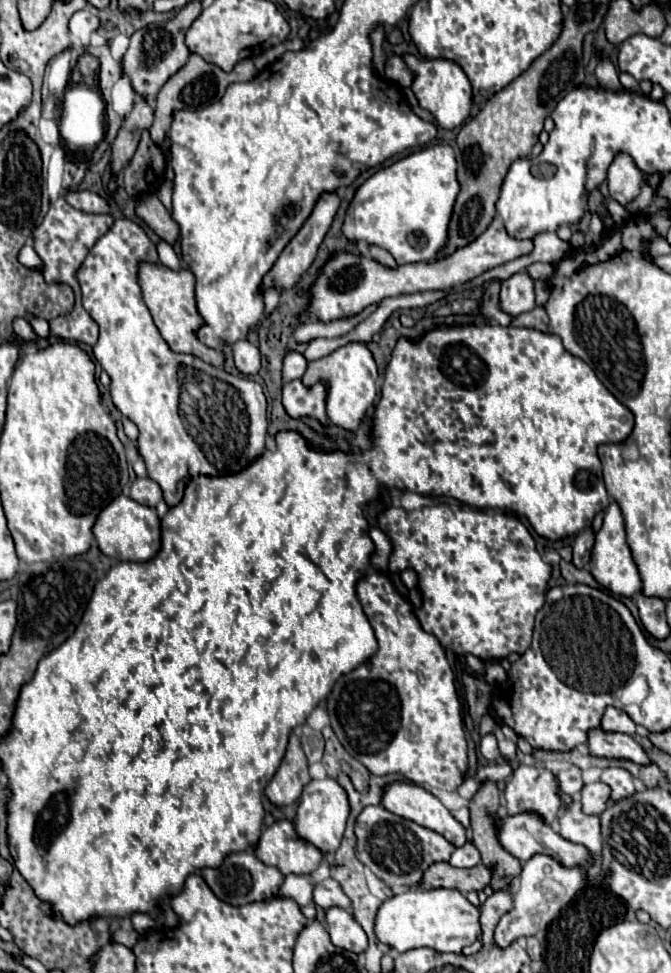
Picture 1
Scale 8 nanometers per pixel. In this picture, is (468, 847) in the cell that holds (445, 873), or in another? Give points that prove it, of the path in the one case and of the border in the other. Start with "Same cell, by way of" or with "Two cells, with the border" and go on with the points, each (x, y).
Two cells, with the border (450, 862), (450, 865), (459, 868), (472, 868), (476, 867), (476, 865), (480, 865), (480, 863), (483, 862)

